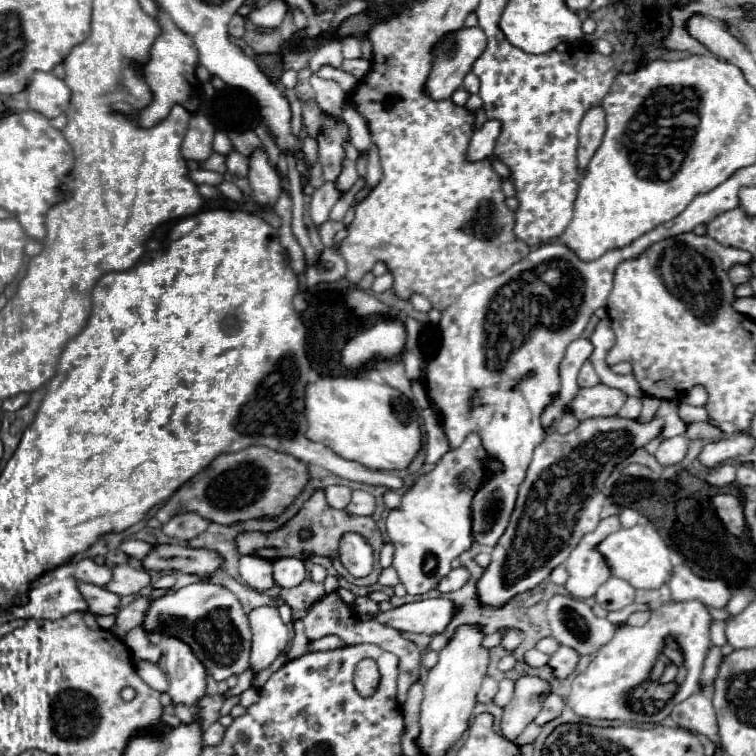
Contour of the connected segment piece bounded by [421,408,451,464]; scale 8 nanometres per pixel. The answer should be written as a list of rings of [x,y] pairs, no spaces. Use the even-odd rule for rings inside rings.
[[[425,408],[421,412],[421,418],[423,418],[425,432],[427,432],[427,464],[435,464],[443,454],[447,454],[451,450],[451,446],[445,438],[445,432],[439,426],[435,410]]]

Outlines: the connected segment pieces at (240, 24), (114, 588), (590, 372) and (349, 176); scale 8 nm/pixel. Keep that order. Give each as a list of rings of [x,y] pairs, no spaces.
[[[235,14],[231,18],[231,22],[229,22],[229,36],[231,38],[241,38],[243,32],[245,32],[245,18],[239,16],[239,14]]]
[[[119,564],[113,568],[113,580],[107,584],[107,590],[119,596],[127,596],[127,594],[139,594],[149,584],[151,584],[151,576],[145,568]]]
[[[591,362],[583,364],[583,368],[579,370],[579,380],[577,382],[579,382],[581,388],[589,388],[589,386],[597,386],[599,384],[599,376],[595,374]]]
[[[345,158],[345,166],[341,166],[341,174],[336,181],[337,188],[342,192],[347,192],[352,188],[357,179],[358,174],[355,162]]]

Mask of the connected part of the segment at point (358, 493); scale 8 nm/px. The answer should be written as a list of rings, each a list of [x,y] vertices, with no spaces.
[[[353,490],[347,512],[353,516],[371,516],[375,512],[375,498],[365,490]]]

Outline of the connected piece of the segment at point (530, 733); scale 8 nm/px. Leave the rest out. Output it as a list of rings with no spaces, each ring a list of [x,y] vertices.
[[[529,724],[521,734],[519,734],[519,738],[517,738],[517,746],[523,746],[523,744],[533,744],[535,742],[535,738],[539,736],[539,732],[541,732],[541,728],[537,726],[537,724]]]

